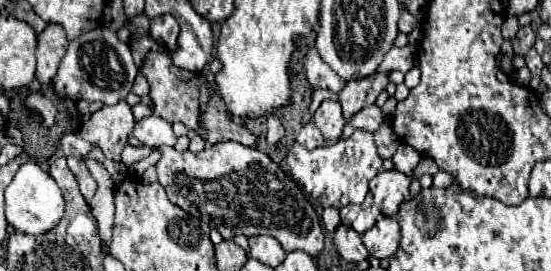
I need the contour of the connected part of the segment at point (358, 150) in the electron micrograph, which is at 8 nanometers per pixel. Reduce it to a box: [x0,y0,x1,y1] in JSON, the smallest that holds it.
[288,130,382,208]

